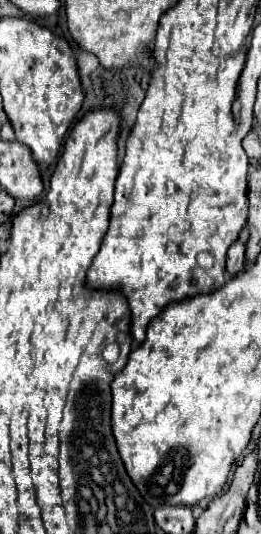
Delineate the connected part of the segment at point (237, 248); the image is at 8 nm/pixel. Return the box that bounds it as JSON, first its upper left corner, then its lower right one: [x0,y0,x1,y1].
[227,239,245,275]

